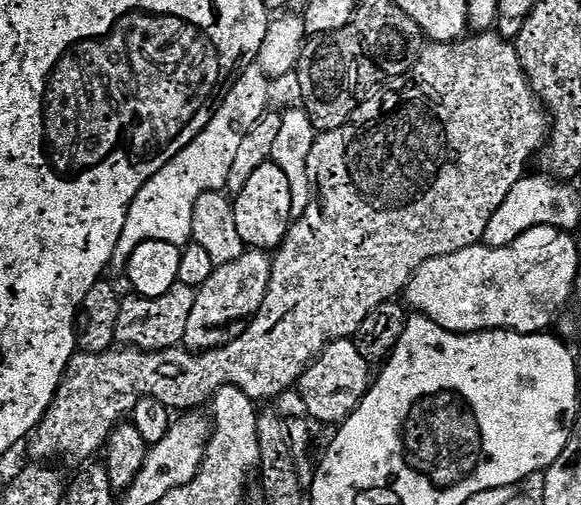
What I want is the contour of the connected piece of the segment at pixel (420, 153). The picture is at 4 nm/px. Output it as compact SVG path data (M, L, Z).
M477 32L466 36L459 42L434 42L426 45L421 51L419 60L403 76L386 82L379 90L373 91L369 98L355 108L351 120L334 130L318 133L315 144L311 148L311 156L307 160L309 181L313 184L313 197L309 200L307 212L292 223L289 235L281 243L273 258L273 275L265 293L263 304L259 308L257 317L246 326L243 336L231 340L218 350L203 350L194 352L188 348L174 348L171 350L134 350L132 348L112 348L102 354L84 354L78 352L69 361L61 387L57 389L55 400L51 408L43 416L35 433L32 435L34 459L53 460L49 458L70 458L73 462L85 464L90 461L92 454L100 455L103 447L108 443L111 432L122 421L121 405L125 398L136 400L151 397L162 401L173 412L193 412L201 405L208 403L217 391L225 386L239 388L248 398L277 398L289 389L296 387L305 374L305 369L320 356L333 342L349 340L356 335L357 330L385 302L394 301L408 286L417 269L427 260L435 256L447 256L451 252L459 252L468 246L478 245L487 232L487 224L491 224L491 216L507 200L511 188L519 184L521 178L526 177L529 161L534 161L535 155L547 141L551 119L541 99L531 88L529 78L517 55L517 47L510 39L502 38L496 32Z

